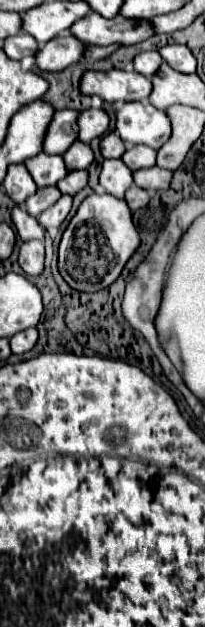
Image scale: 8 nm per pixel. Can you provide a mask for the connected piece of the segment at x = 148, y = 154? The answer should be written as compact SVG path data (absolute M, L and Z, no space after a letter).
M128 146L124 156L120 158L130 170L140 170L140 168L152 168L156 164L156 150L148 146Z

